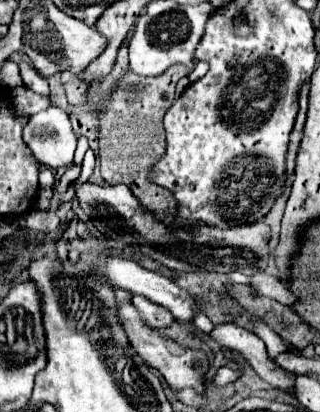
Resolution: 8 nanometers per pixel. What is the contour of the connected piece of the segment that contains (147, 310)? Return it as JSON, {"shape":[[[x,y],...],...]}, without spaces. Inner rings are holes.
{"shape":[[[138,295],[132,297],[132,303],[142,311],[142,313],[140,313],[142,319],[144,319],[148,325],[156,327],[156,309],[158,309],[158,305],[154,305],[152,301],[146,301],[144,297],[138,297]]]}

